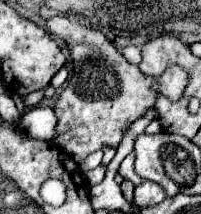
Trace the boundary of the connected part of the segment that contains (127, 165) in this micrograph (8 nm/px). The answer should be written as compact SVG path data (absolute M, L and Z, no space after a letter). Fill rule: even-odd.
M131 152L129 156L125 156L125 160L121 162L121 166L119 166L119 174L121 174L123 178L131 180L135 186L139 186L139 184L143 182L143 178L133 170L133 152Z

